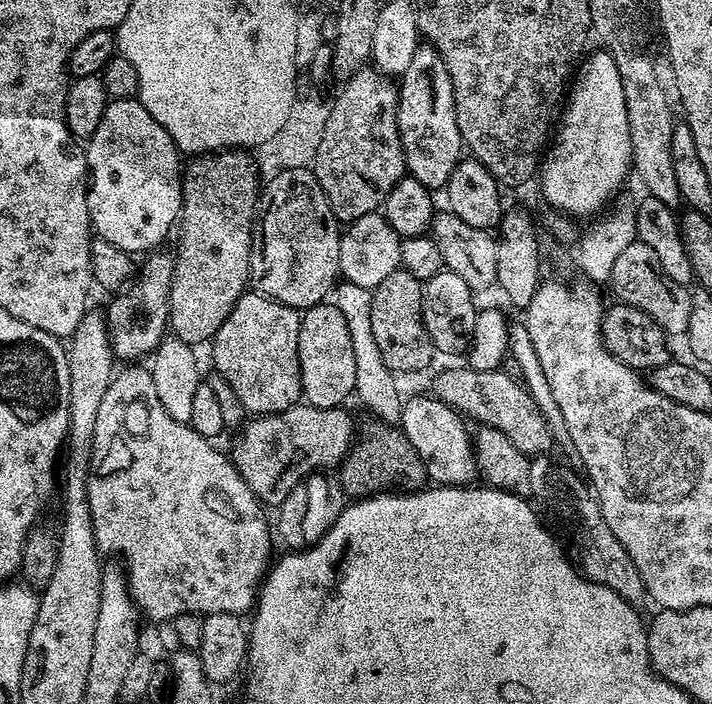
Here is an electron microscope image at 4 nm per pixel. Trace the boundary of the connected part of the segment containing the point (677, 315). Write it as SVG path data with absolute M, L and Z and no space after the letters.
M636 239L633 244L626 246L626 250L622 250L621 256L614 261L610 288L616 291L615 299L619 303L642 310L666 333L687 333L692 293L685 285L674 282L674 278L667 276L666 270L662 270L657 256L654 255L654 250L650 250L650 246L646 246L641 240Z

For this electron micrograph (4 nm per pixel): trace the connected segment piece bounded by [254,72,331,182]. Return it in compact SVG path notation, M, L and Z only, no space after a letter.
M306 72L297 73L296 76L296 100L290 108L289 117L278 133L268 138L259 145L254 152L254 163L257 175L263 181L273 180L285 170L309 168L316 160L318 145L322 142L322 133L326 126L326 118L329 117L331 103L318 100L315 83L311 75Z

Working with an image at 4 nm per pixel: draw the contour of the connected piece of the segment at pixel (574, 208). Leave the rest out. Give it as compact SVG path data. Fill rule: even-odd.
M606 50L599 51L579 65L567 89L566 103L559 113L554 139L547 151L543 153L542 163L538 169L540 192L544 195L545 202L549 204L549 209L569 218L577 218L576 216L592 218L603 213L613 203L612 195L623 186L624 179L633 171L632 131L628 121L626 90L622 86L622 74L612 55Z

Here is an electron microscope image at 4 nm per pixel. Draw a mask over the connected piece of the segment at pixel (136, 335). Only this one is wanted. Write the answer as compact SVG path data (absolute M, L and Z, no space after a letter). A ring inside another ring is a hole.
M152 254L147 257L148 260L139 269L138 275L123 289L124 296L121 294L113 295L111 298L112 305L106 311L106 321L108 333L112 340L112 351L122 361L132 360L128 362L136 362L139 356L145 358L151 357L156 351L156 347L160 345L160 341L165 339L166 329L168 328L168 299L170 298L170 286L172 285L172 261L173 257L156 256L160 254Z

